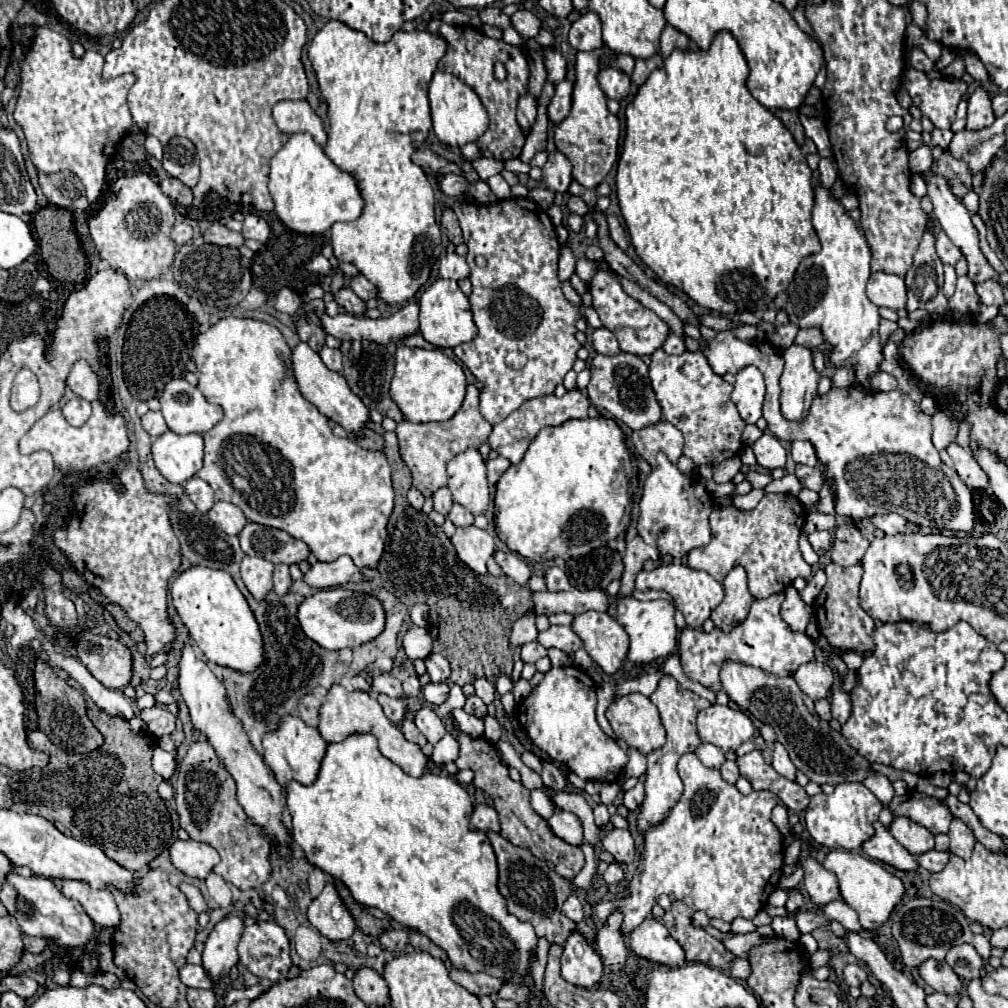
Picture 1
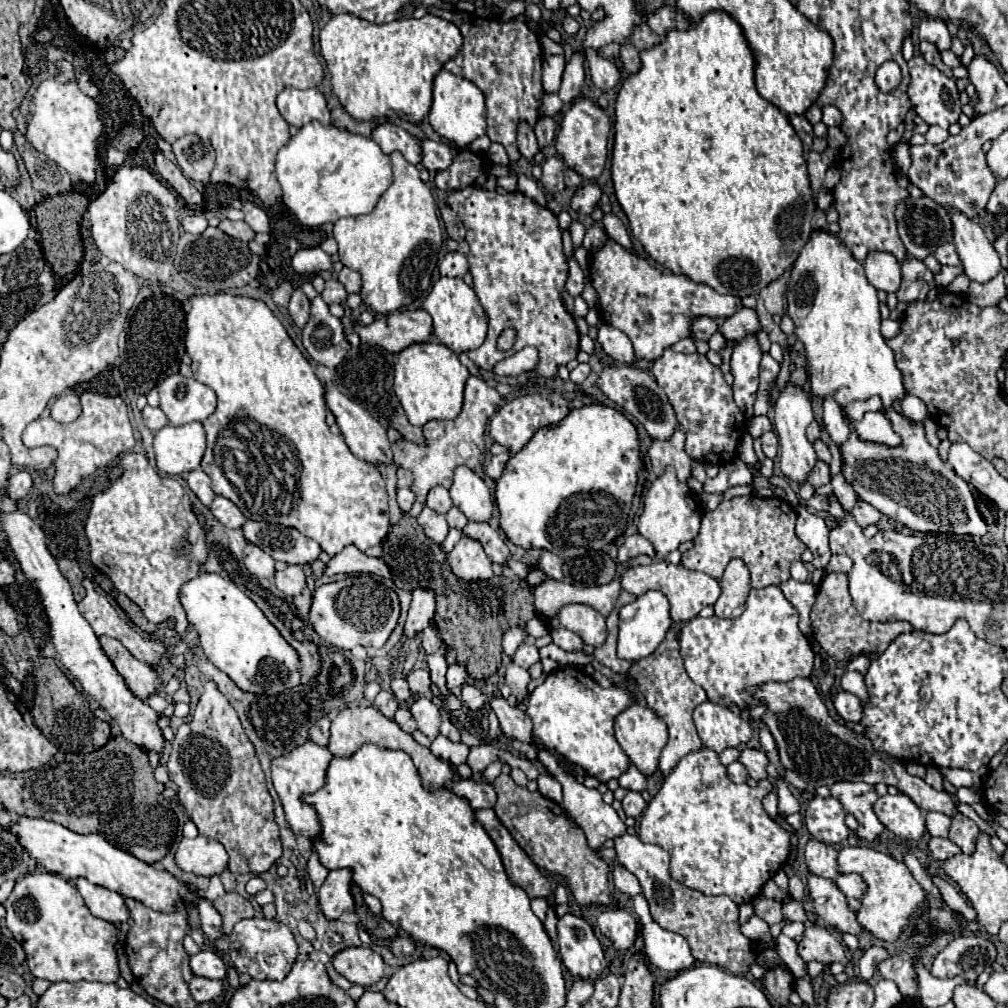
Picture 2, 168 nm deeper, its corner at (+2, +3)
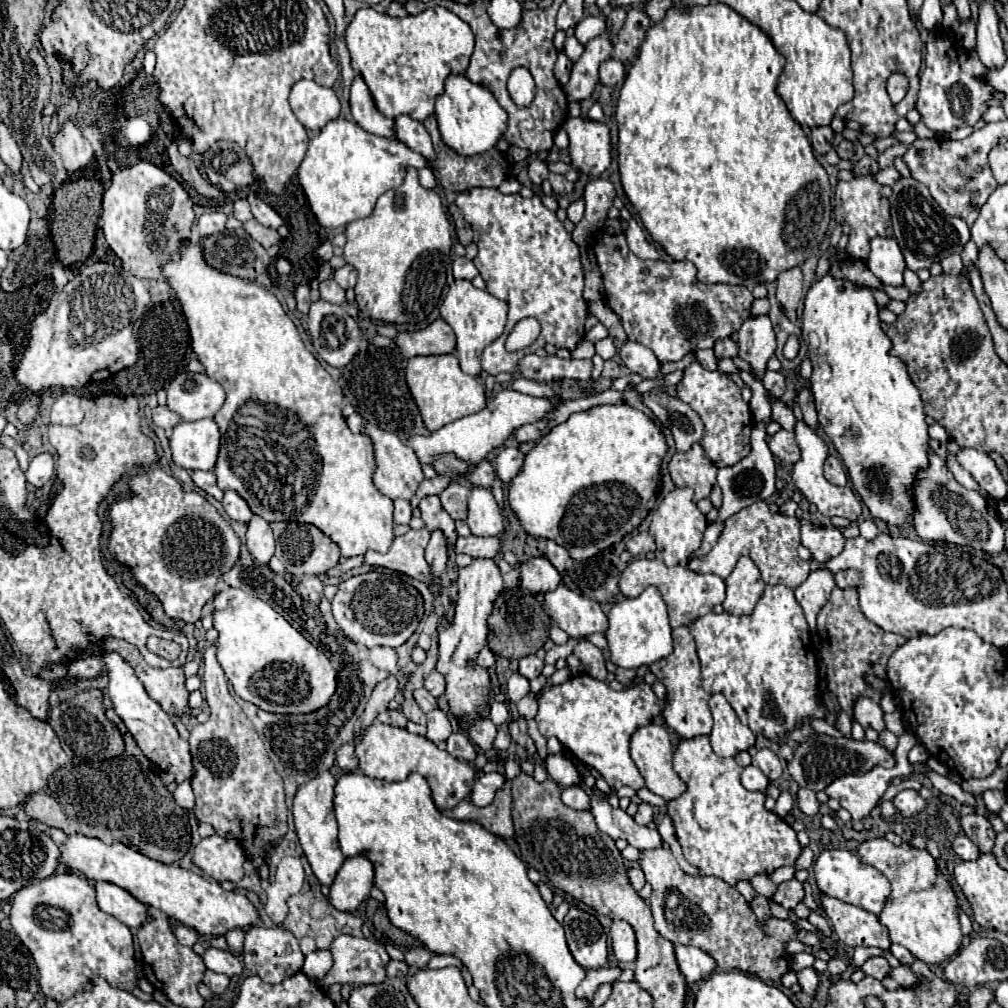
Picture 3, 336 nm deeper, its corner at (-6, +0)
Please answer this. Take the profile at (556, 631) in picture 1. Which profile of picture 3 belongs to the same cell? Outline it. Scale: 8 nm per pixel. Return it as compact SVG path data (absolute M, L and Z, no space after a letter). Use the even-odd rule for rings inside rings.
M580 640L574 646L574 656L584 664L585 673L596 680L606 681L608 670L604 666L604 656L602 650L596 648L592 642L588 640Z

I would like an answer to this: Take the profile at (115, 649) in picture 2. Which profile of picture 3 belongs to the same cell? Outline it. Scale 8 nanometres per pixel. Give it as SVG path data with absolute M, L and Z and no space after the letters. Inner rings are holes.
M106 638L104 640L104 648L106 650L114 650L118 654L122 654L122 658L126 658L126 662L134 668L138 680L142 682L142 686L146 688L148 696L152 700L156 700L164 712L168 714L188 714L188 692L184 688L184 672L182 668L152 668L144 662L144 658L140 656L140 652L128 644L126 640L120 638Z

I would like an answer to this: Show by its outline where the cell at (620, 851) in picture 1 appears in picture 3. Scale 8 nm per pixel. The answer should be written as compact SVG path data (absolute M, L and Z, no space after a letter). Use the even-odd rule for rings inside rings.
M668 848L640 850L638 866L646 876L646 882L652 886L650 908L656 920L656 930L672 944L688 944L704 950L716 960L718 970L740 970L760 980L776 982L788 970L784 952L786 940L800 940L806 946L822 950L832 948L818 934L806 930L794 934L790 920L778 920L772 916L768 924L760 928L750 904L736 888L720 878L688 876Z

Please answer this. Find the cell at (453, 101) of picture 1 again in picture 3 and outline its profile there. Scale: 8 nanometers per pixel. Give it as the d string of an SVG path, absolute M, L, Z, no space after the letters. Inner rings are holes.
M464 74L448 76L444 94L436 98L436 120L442 140L462 156L490 150L506 130L506 112L500 108L494 94L484 86L470 82Z

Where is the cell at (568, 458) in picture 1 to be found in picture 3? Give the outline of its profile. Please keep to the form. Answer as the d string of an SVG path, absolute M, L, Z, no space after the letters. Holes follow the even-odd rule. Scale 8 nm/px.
M612 404L612 406L594 406L586 412L578 412L578 414L572 414L566 422L562 424L556 424L524 458L524 464L522 464L522 470L512 478L510 486L508 486L508 502L510 502L510 508L514 510L514 514L518 516L522 528L532 536L532 538L544 538L544 540L554 540L556 544L560 544L562 548L568 550L570 558L574 560L586 560L586 558L592 558L596 554L600 554L602 550L614 546L616 542L620 542L626 534L634 532L642 518L646 516L646 504L648 500L654 496L654 490L656 490L656 484L660 480L660 464L662 464L662 458L666 454L668 446L666 446L666 440L660 432L660 428L646 416L642 414L640 410L628 406L628 404Z

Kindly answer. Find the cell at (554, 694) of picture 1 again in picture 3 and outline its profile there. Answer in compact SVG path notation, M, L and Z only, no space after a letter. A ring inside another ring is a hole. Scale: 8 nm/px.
M584 674L542 692L538 696L536 722L544 738L558 738L560 744L584 764L596 768L610 788L630 786L638 790L644 786L644 778L632 762L630 736L636 728L650 724L652 718L660 714L660 710L660 700L656 706L656 696L644 682L628 690L612 690L606 682Z

